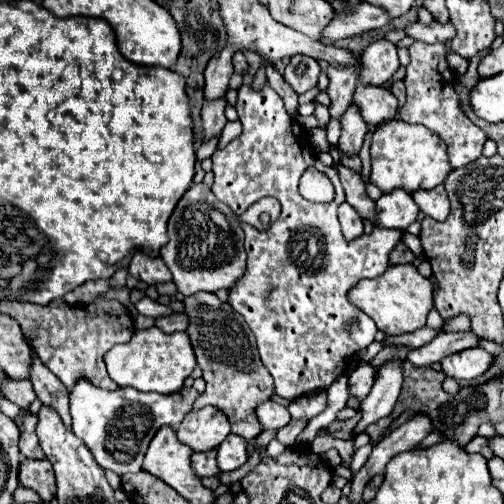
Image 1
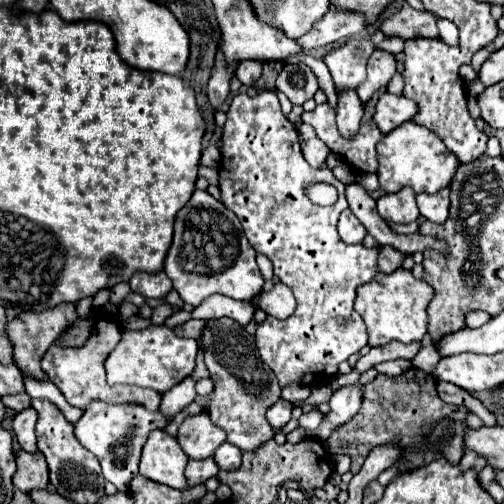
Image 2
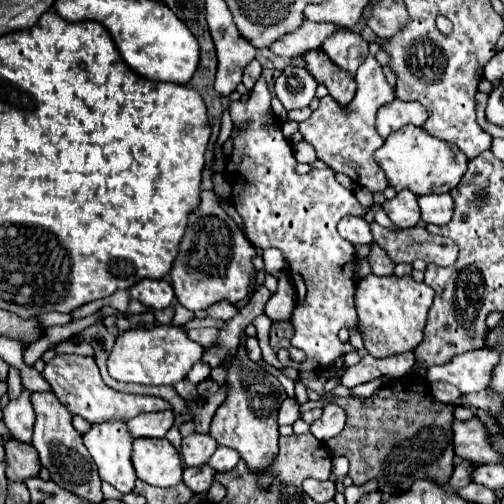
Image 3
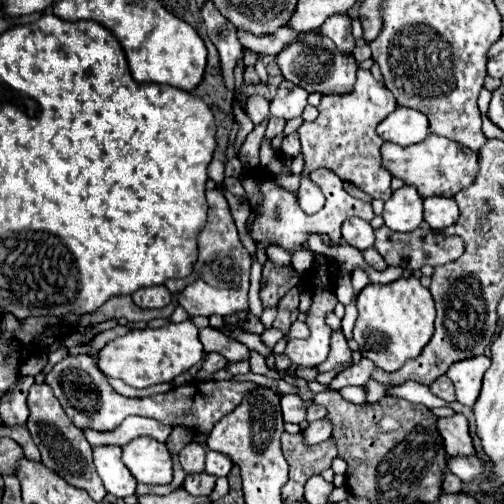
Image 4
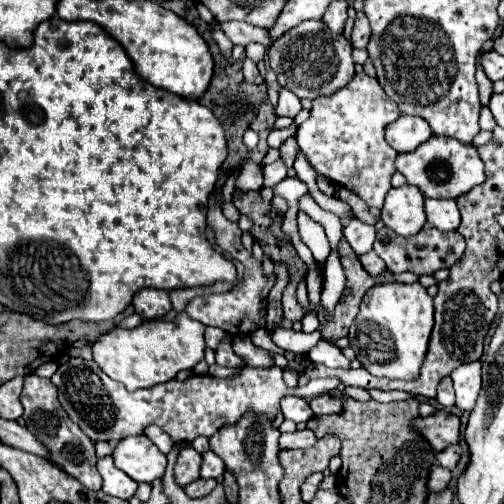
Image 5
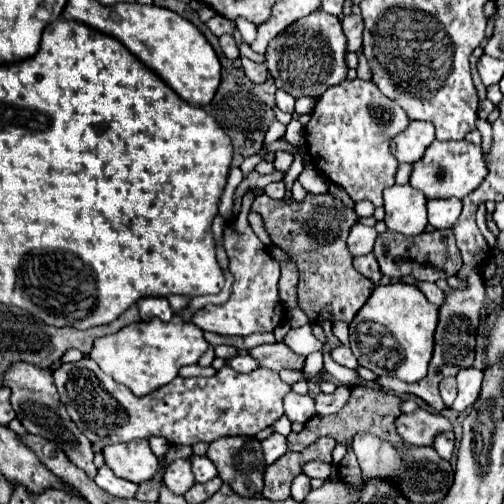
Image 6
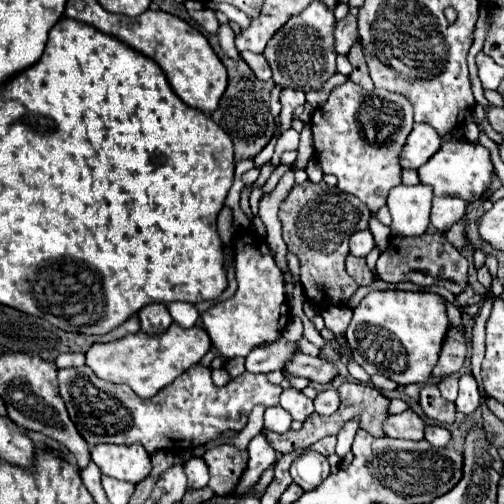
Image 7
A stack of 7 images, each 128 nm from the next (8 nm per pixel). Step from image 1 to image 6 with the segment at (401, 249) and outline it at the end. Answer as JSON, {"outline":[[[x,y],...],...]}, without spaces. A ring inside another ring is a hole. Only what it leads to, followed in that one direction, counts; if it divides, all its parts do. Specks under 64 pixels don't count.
{"outline":[[[366,254],[366,256],[358,256],[358,258],[354,258],[354,268],[356,268],[364,278],[372,280],[374,284],[378,284],[380,278],[382,278],[374,254]]]}

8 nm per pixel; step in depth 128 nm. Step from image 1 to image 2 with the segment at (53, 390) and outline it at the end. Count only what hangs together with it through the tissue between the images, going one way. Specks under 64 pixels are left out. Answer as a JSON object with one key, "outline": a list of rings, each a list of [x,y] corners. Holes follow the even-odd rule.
{"outline":[[[60,304],[56,308],[48,308],[42,312],[18,312],[16,316],[8,318],[6,336],[14,346],[14,358],[20,364],[20,368],[34,378],[46,378],[46,374],[40,368],[40,360],[44,352],[54,344],[54,340],[72,324],[72,320],[76,320],[76,312],[68,304]]]}

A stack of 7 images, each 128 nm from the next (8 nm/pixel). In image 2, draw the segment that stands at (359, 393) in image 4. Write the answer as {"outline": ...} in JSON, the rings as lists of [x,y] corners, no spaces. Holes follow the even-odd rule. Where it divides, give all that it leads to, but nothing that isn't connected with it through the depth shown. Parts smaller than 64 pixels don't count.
{"outline":[[[404,359],[388,361],[376,364],[376,366],[374,366],[378,373],[382,373],[388,376],[398,376],[404,373],[406,370],[409,370],[411,367],[411,361]]]}

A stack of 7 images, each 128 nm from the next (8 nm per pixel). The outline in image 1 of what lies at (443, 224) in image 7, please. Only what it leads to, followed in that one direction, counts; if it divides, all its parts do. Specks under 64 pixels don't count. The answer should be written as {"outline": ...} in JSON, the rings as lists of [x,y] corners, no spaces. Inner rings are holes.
{"outline":[[[436,186],[432,190],[416,190],[412,198],[426,216],[438,222],[442,222],[450,214],[450,202],[444,186]]]}

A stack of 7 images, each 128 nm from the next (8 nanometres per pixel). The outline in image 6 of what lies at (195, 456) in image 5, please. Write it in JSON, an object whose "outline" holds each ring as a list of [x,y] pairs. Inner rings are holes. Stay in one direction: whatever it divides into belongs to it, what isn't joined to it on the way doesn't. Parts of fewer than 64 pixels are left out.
{"outline":[[[174,460],[164,474],[164,486],[172,492],[172,494],[184,494],[192,488],[194,484],[194,474],[190,468],[190,460]]]}

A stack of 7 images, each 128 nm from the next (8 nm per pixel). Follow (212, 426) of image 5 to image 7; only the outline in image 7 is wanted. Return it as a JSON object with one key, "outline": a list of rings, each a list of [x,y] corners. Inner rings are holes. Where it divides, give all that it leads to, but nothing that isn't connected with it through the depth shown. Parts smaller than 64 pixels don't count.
{"outline":[[[88,366],[58,370],[58,382],[70,420],[90,446],[136,442],[142,444],[148,454],[156,450],[186,452],[216,440],[226,430],[240,432],[254,406],[278,406],[278,396],[282,392],[282,388],[270,384],[264,374],[250,372],[244,372],[230,384],[218,388],[210,378],[210,368],[204,366],[192,366],[168,388],[148,400],[138,398],[132,388],[124,384],[98,380]]]}

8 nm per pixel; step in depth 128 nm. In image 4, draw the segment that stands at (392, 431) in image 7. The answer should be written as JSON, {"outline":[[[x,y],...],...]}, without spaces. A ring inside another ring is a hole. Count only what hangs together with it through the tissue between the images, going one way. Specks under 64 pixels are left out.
{"outline":[[[454,414],[450,418],[438,418],[436,428],[444,440],[444,450],[448,456],[474,454],[472,438],[468,432],[468,420],[462,414]]]}

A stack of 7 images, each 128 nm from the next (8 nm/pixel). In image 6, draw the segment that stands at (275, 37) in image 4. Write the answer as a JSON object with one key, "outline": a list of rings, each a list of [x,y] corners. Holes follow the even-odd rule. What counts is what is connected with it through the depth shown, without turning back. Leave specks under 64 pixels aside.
{"outline":[[[212,16],[208,22],[206,22],[206,26],[210,28],[210,32],[214,32],[216,36],[222,36],[222,34],[234,34],[234,28],[236,28],[236,24],[234,24],[234,20],[228,20],[228,18],[222,18],[222,16]]]}

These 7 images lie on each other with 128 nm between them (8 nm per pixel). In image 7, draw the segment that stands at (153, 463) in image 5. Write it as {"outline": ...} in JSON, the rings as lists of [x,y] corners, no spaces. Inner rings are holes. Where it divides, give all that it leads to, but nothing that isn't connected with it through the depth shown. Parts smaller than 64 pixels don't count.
{"outline":[[[100,444],[90,448],[92,462],[100,468],[102,474],[112,476],[116,480],[138,484],[144,480],[150,470],[150,456],[140,444],[116,446],[116,444]]]}

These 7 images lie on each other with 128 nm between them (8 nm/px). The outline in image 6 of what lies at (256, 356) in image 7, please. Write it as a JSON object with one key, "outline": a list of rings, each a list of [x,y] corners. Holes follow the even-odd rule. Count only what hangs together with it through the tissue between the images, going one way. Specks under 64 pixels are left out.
{"outline":[[[242,354],[242,356],[236,356],[230,360],[230,366],[236,370],[236,372],[252,372],[258,368],[256,360],[250,356],[250,354]]]}

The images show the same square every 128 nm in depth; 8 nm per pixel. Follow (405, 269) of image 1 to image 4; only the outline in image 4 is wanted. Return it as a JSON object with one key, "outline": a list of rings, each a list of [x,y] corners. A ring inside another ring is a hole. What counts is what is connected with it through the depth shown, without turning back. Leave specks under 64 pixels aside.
{"outline":[[[416,276],[390,284],[368,284],[358,294],[358,320],[354,324],[354,340],[364,358],[384,372],[396,372],[406,360],[416,358],[434,332],[434,300]]]}

